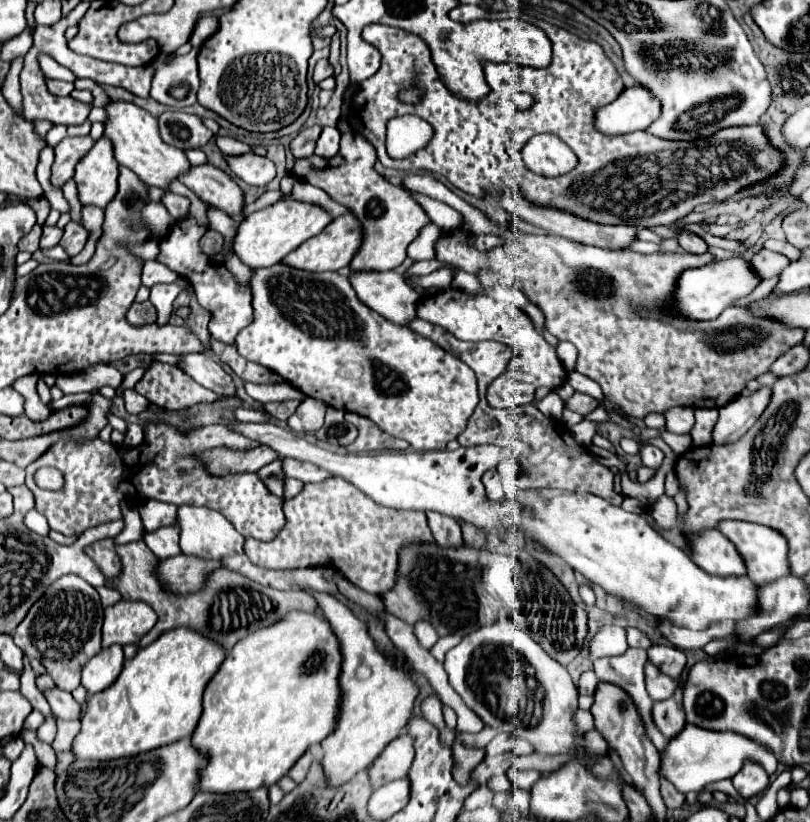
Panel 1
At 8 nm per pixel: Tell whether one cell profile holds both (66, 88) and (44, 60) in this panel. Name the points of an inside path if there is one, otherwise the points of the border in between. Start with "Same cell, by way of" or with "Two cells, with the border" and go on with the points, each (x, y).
Two cells, with the border (46, 78), (74, 83)

